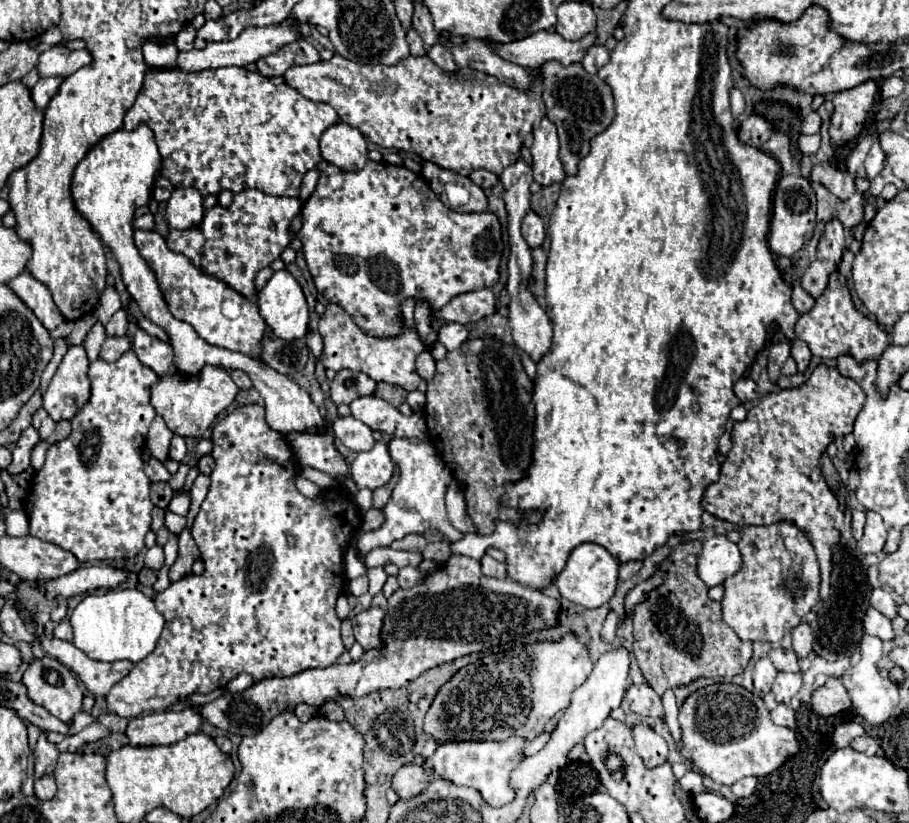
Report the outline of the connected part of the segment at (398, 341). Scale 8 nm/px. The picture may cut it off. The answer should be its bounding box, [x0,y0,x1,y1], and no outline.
[318,303,426,391]

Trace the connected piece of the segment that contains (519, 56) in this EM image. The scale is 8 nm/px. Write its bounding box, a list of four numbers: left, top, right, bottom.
[490,31,596,69]

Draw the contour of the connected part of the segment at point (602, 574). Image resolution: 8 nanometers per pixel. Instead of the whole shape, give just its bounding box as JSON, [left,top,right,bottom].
[556,543,619,609]

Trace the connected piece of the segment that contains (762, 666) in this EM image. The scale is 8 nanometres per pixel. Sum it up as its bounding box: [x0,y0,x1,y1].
[754,657,778,695]

